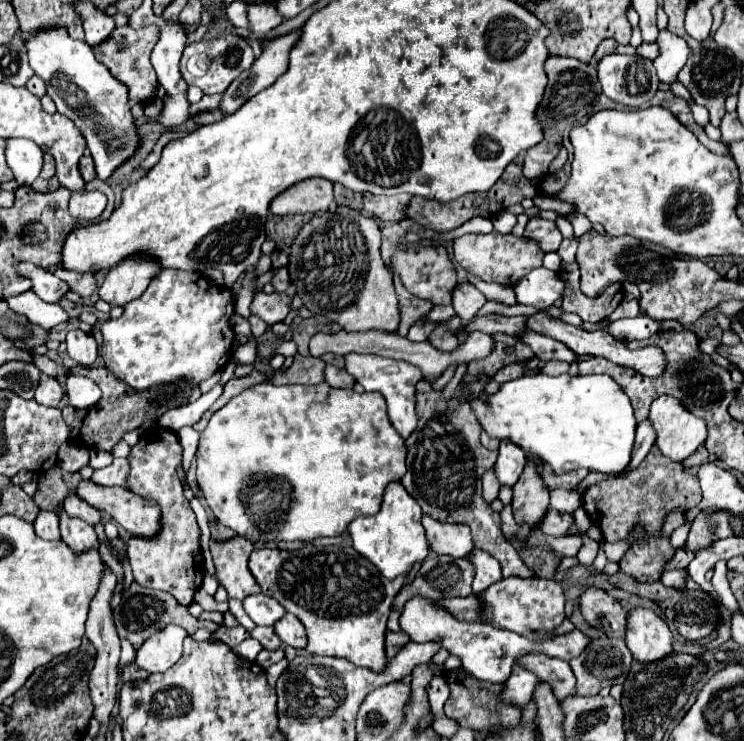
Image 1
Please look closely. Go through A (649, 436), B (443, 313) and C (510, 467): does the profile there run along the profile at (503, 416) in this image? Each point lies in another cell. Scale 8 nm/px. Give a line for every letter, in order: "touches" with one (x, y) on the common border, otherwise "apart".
A: touches (633, 447)
B: apart
C: touches (515, 444)

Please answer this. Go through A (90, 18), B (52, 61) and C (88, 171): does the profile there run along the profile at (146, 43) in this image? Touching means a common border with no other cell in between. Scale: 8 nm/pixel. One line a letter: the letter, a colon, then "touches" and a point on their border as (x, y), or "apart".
A: touches (105, 39)
B: touches (111, 74)
C: apart

